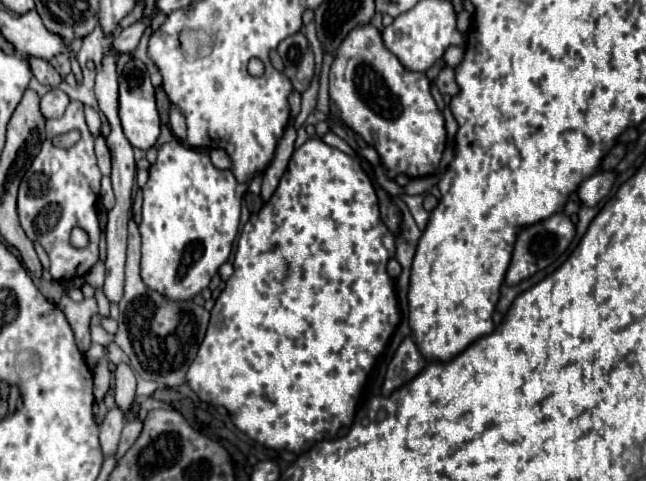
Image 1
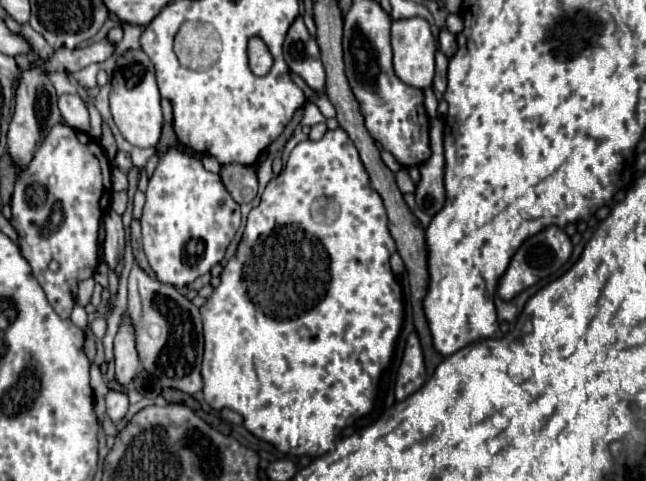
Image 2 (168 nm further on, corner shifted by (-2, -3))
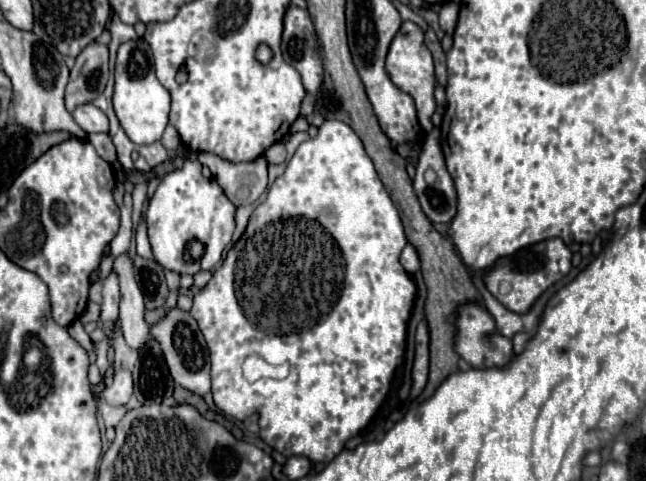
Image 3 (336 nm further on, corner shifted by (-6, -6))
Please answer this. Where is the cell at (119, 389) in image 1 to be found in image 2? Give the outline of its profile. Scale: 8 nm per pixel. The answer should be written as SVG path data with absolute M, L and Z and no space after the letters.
M123 318L123 324L119 328L119 334L115 336L115 376L121 386L127 386L135 372L139 372L139 360L133 340L133 326L127 318Z

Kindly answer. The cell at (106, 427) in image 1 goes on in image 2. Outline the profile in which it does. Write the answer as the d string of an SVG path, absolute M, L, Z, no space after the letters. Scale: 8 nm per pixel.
M109 390L109 394L105 396L105 402L107 402L107 416L111 418L113 424L119 424L125 418L127 408L129 408L127 396L123 392Z

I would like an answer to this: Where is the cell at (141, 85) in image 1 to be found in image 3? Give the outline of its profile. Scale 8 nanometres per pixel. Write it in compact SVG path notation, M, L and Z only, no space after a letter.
M139 37L125 41L119 47L117 63L115 63L115 93L113 93L113 105L117 119L121 127L125 129L127 137L137 145L151 145L161 139L165 127L167 127L167 115L171 97L169 91L159 83L155 77L153 67L153 55L149 49L149 43Z

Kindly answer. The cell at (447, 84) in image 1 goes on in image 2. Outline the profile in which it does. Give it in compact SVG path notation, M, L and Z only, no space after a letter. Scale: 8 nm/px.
M437 52L437 72L435 72L433 88L437 94L443 94L447 88L447 58L441 52Z

